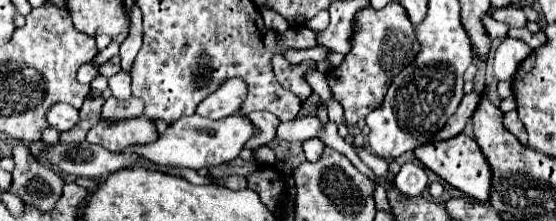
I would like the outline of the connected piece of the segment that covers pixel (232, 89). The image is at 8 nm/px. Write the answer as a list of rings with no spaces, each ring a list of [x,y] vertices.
[[[228,79],[218,91],[208,95],[196,109],[198,115],[210,117],[210,119],[222,119],[228,115],[234,115],[240,107],[240,103],[246,97],[246,83],[244,79]]]

